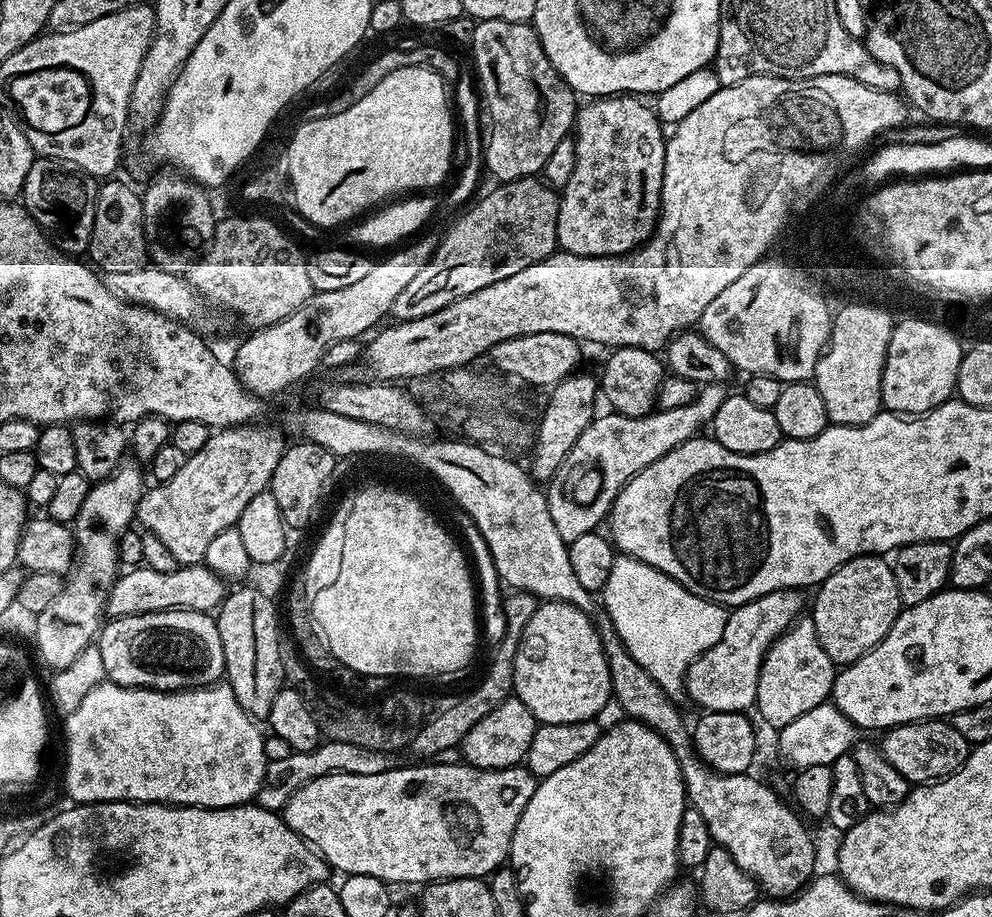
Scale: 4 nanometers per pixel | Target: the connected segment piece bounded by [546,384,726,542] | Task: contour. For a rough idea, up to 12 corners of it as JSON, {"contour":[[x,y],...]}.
{"contour":[[724,384],[678,410],[597,415],[546,484],[564,541],[711,425]]}

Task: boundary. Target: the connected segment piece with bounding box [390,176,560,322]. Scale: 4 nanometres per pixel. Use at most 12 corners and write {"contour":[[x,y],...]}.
{"contour":[[495,185],[390,316],[426,318],[557,251],[557,189]]}

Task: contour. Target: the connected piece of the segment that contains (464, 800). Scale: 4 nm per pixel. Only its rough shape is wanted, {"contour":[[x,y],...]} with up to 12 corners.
{"contour":[[527,767],[335,772],[284,821],[340,874],[491,877]]}

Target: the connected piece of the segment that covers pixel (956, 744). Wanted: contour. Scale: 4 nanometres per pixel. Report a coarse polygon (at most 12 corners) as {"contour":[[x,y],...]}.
{"contour":[[944,718],[883,733],[885,758],[913,785],[968,761],[965,736]]}

